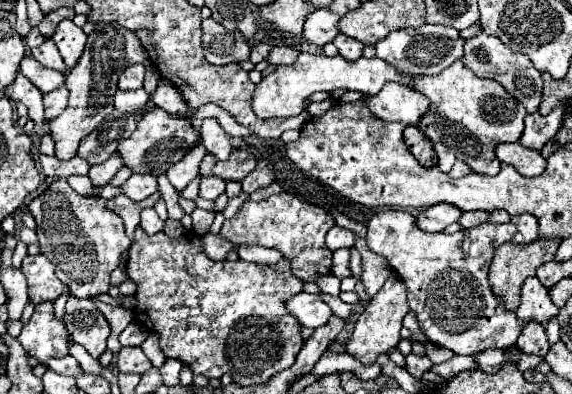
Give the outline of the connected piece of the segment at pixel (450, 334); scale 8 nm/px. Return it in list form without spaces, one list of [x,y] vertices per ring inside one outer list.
[[[385,210],[375,214],[367,224],[367,246],[385,256],[389,266],[393,266],[395,274],[405,282],[407,300],[411,310],[417,314],[419,326],[427,334],[427,338],[443,348],[453,350],[455,354],[481,354],[489,348],[511,348],[521,336],[523,324],[515,316],[515,310],[507,310],[501,298],[495,298],[489,286],[489,264],[495,256],[495,248],[509,242],[515,234],[515,224],[479,224],[469,230],[459,230],[455,234],[427,234],[415,226],[415,216],[401,210]]]

